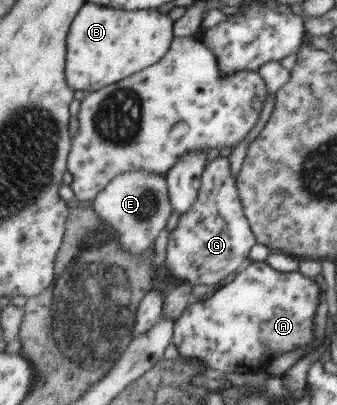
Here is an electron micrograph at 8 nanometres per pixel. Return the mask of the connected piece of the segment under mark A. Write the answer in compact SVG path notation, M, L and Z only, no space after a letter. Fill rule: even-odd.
M267 260L255 261L211 297L193 302L185 310L174 324L173 344L181 356L199 359L216 374L243 374L245 356L247 372L261 372L261 368L269 366L279 354L299 350L315 342L315 312L321 302L321 284L320 278L307 278L299 271L279 272Z

